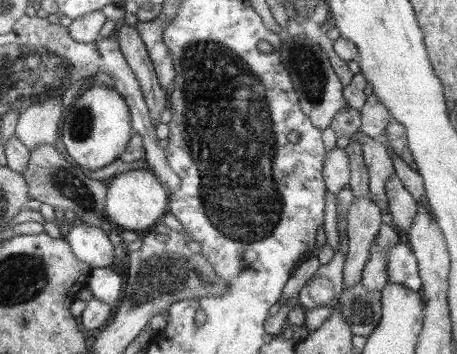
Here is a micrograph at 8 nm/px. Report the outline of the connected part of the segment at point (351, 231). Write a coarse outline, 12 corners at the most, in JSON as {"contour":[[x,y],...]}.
{"contour":[[354,198],[345,214],[343,290],[361,281],[382,224],[380,208]]}

